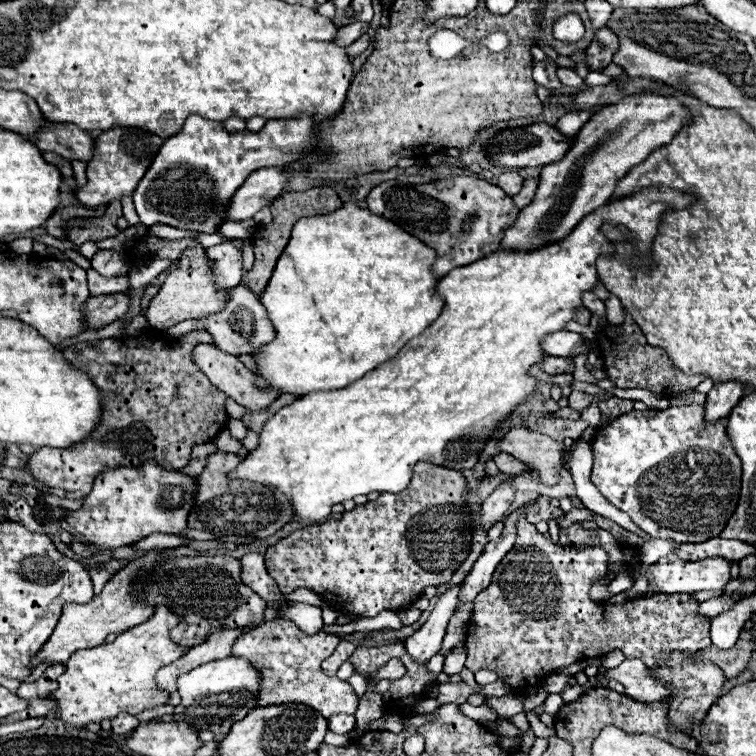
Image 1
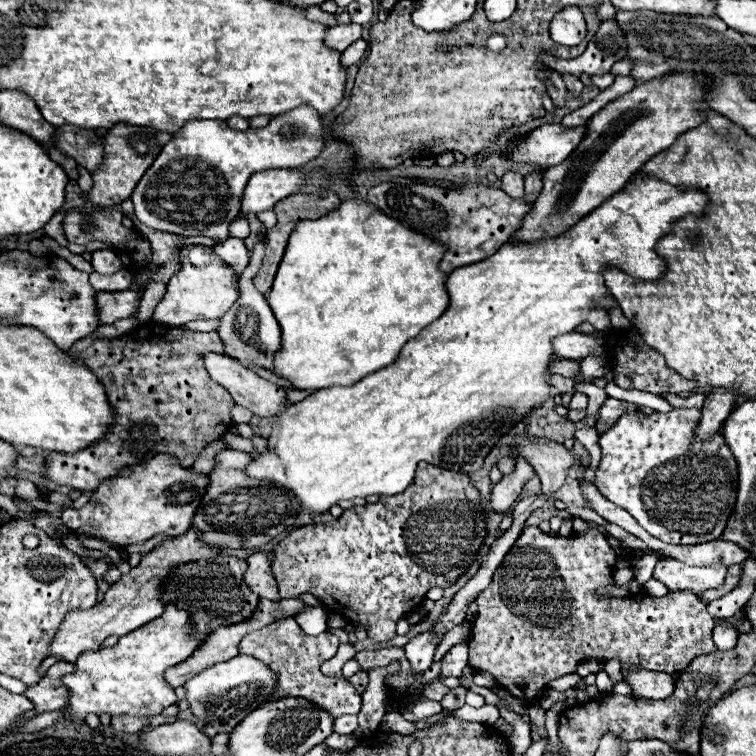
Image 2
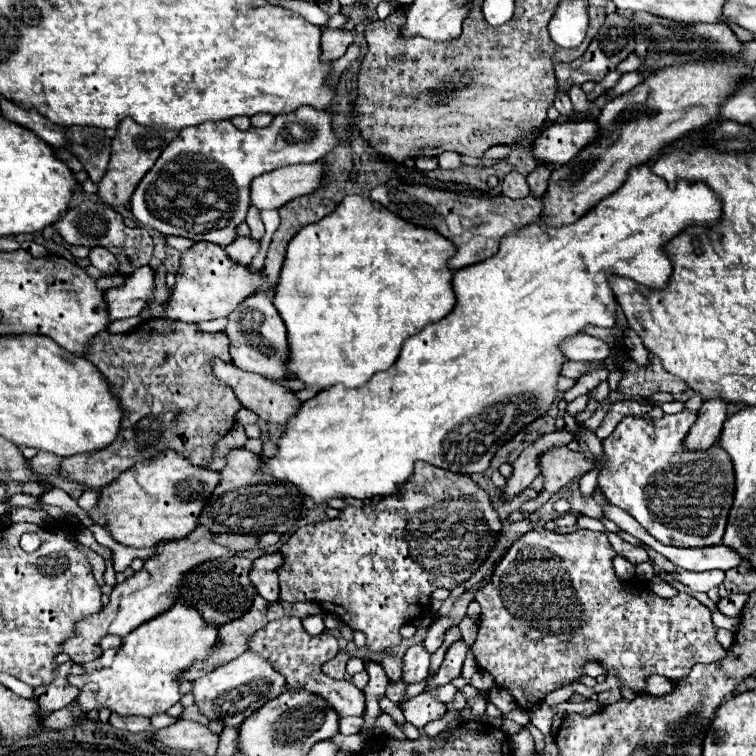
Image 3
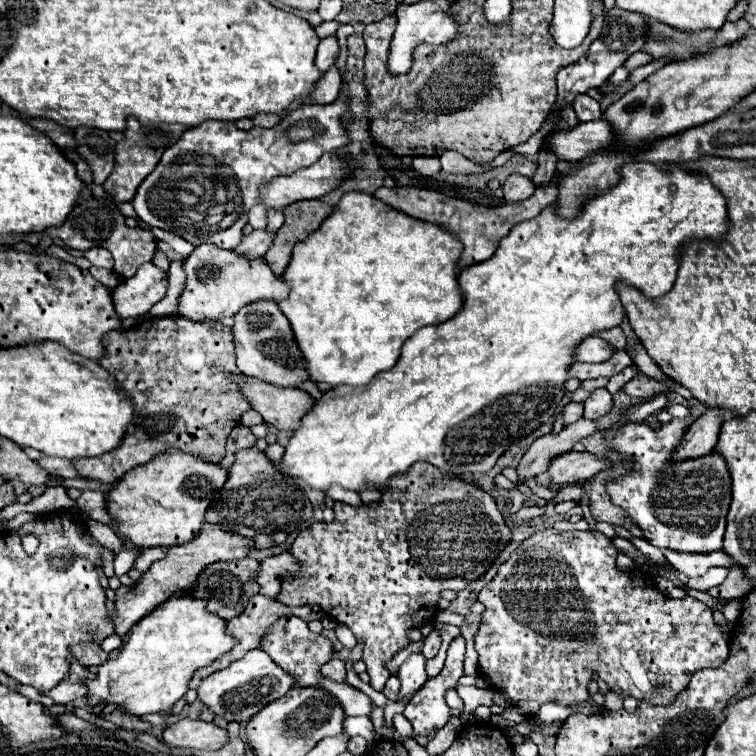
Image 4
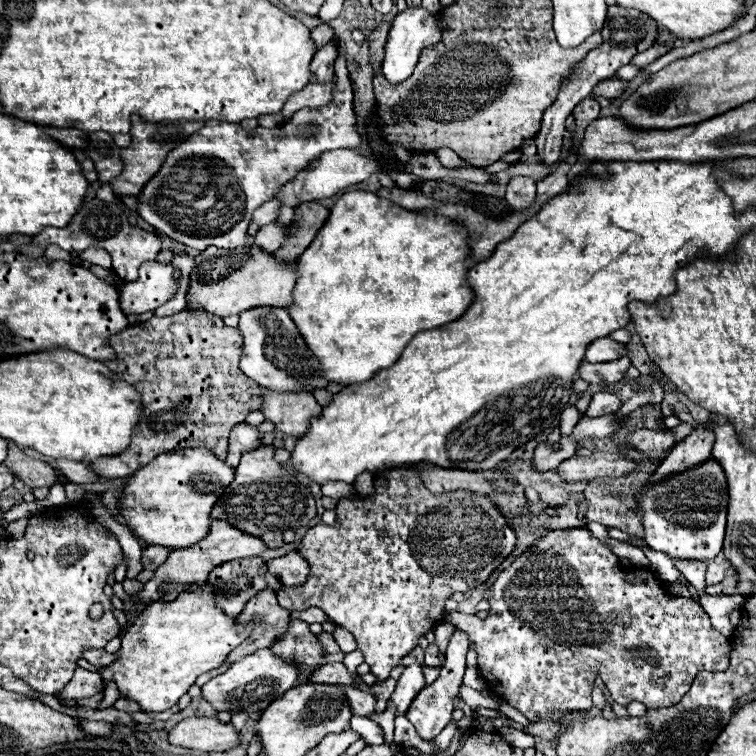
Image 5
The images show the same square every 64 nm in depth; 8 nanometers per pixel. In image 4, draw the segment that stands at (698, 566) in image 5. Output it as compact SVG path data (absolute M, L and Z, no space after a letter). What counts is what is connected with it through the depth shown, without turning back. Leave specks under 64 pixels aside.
M664 550L668 562L680 570L682 574L686 574L688 578L700 578L704 572L708 572L710 566L722 566L722 568L730 568L732 566L732 558L724 552L712 552L712 554L686 554L686 552L672 552L672 550Z

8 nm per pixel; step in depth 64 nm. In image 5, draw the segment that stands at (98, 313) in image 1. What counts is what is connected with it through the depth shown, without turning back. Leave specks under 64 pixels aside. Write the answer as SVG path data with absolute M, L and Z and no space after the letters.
M146 262L140 266L140 278L128 282L120 292L124 314L144 314L160 308L178 292L180 272L172 264Z

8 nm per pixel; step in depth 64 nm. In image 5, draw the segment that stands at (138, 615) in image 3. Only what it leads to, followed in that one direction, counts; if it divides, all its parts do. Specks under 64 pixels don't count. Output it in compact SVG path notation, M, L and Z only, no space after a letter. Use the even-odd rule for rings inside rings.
M214 520L208 536L202 542L198 542L190 548L172 550L168 554L168 560L162 566L158 566L158 570L154 570L154 578L144 584L144 590L140 594L136 594L136 598L142 600L142 606L148 606L148 602L152 604L156 600L174 600L176 596L190 590L192 586L202 586L208 580L208 574L212 572L212 568L216 568L228 560L238 560L240 556L258 556L264 550L268 550L268 546L262 538L248 536L228 522ZM89 649L88 652L84 652L84 660L88 660L94 666L107 666L115 659L115 654L108 653L104 649Z

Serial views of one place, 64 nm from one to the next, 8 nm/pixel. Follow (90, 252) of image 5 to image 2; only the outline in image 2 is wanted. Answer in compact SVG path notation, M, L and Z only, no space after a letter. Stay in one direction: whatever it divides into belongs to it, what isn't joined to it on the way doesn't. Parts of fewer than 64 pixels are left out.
M96 250L92 252L92 266L98 274L114 274L122 270L120 258L112 250Z

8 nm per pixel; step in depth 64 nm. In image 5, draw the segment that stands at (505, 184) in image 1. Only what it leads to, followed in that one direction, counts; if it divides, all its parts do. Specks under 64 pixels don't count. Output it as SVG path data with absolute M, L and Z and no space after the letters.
M516 176L506 186L506 200L512 208L516 208L520 212L530 208L536 200L536 182L526 176Z

